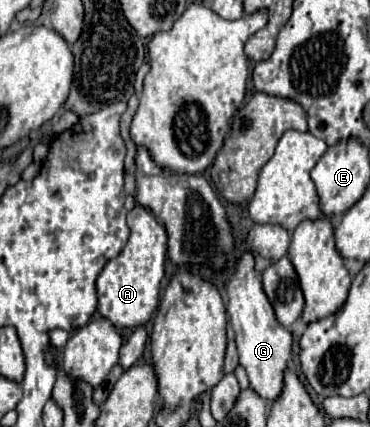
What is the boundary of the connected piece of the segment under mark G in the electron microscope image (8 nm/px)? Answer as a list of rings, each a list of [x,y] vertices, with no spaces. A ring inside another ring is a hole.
[[[243,251],[235,265],[235,273],[227,281],[227,299],[227,315],[235,329],[239,363],[249,375],[251,389],[255,389],[263,399],[275,401],[283,389],[283,373],[291,361],[291,333],[279,325],[275,317],[275,311],[261,285],[261,273],[255,271],[251,251]]]

